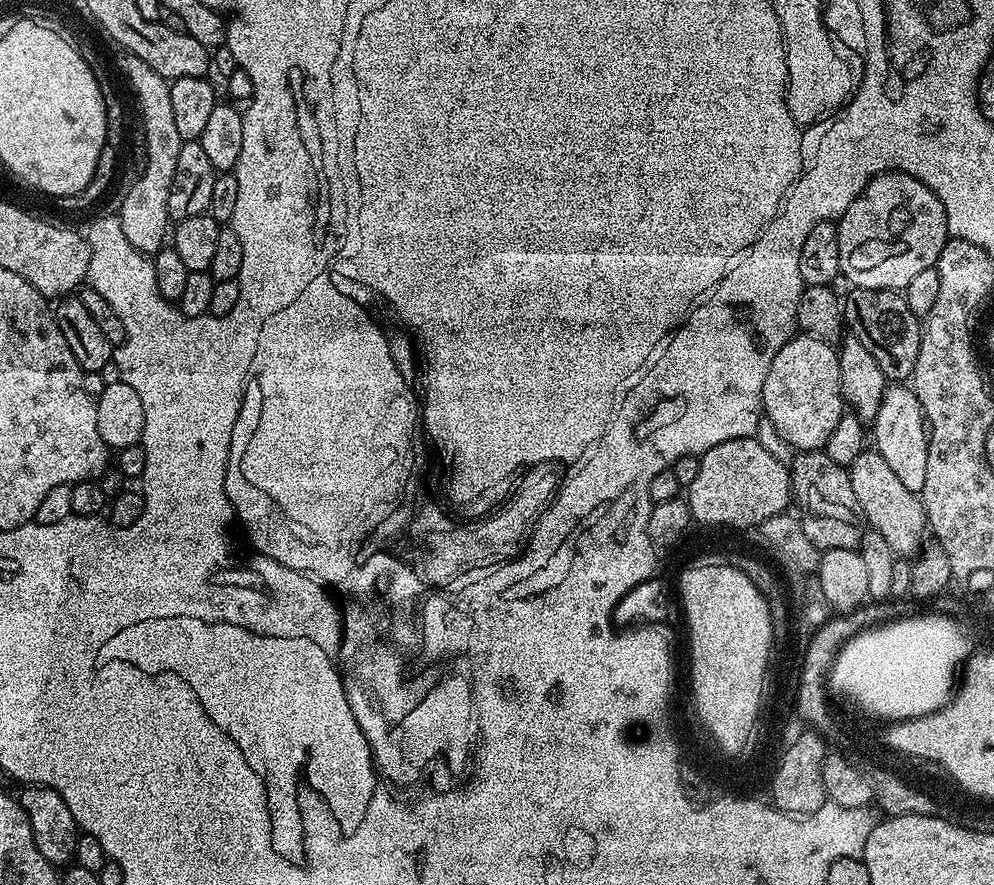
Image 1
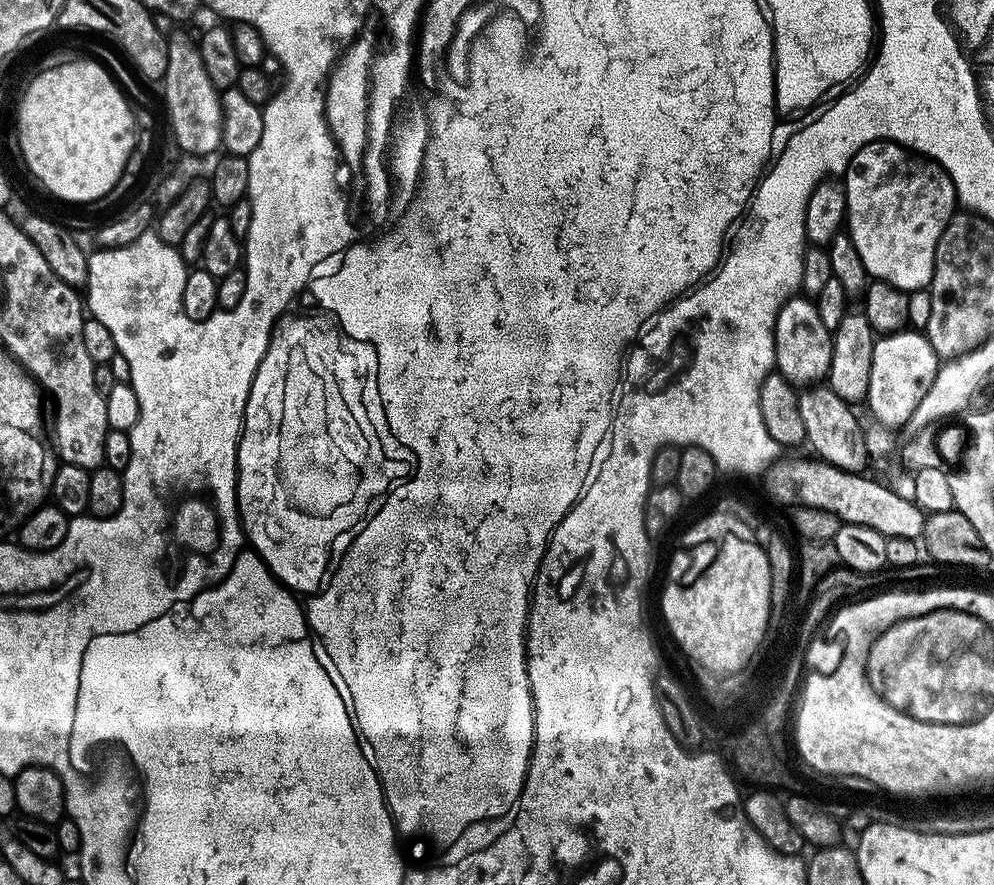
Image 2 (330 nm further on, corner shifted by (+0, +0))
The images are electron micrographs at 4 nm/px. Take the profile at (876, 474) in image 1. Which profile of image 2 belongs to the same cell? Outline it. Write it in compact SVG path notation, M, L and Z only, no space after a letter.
M812 386L800 396L802 422L806 422L807 447L812 447L819 459L841 468L844 472L863 473L870 463L868 448L864 445L864 432L852 413L853 405L838 398L827 386Z

